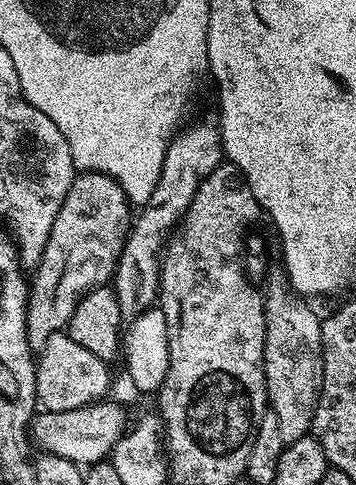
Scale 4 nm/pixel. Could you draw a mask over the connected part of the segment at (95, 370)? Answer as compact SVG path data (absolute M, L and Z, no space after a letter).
M66 334L50 336L35 365L35 399L44 412L65 412L100 403L111 384L108 361L89 354Z

